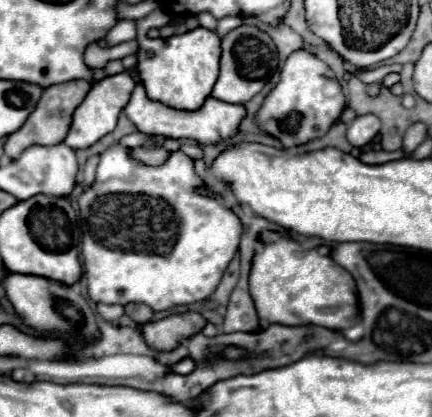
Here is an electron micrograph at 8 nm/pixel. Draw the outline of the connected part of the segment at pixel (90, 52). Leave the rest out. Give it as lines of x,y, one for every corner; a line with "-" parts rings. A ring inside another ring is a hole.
129,40
113,48
101,48
97,42
93,42
85,50
85,64
89,68
103,68
109,60
121,60
135,52
137,52
137,40

